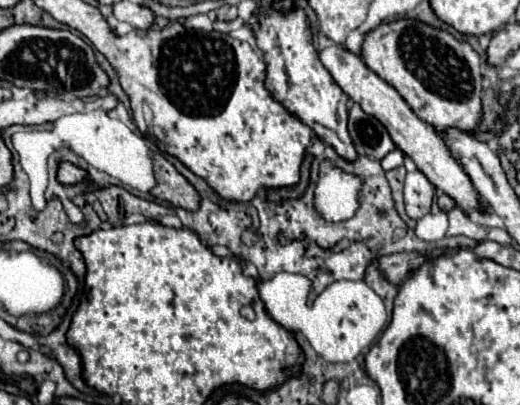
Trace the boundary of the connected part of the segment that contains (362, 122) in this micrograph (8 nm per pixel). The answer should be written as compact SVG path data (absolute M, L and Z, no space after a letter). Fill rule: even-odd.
M354 103L348 113L348 131L360 155L382 159L386 153L396 149L386 127L376 117L364 113L358 103Z

